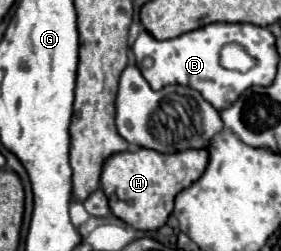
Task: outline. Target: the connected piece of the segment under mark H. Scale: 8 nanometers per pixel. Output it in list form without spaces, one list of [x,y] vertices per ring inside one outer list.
[[[149,148],[119,152],[107,158],[101,174],[101,188],[109,198],[111,212],[135,230],[157,230],[173,212],[175,196],[191,186],[207,168],[207,148],[189,148],[187,152],[161,154]]]

